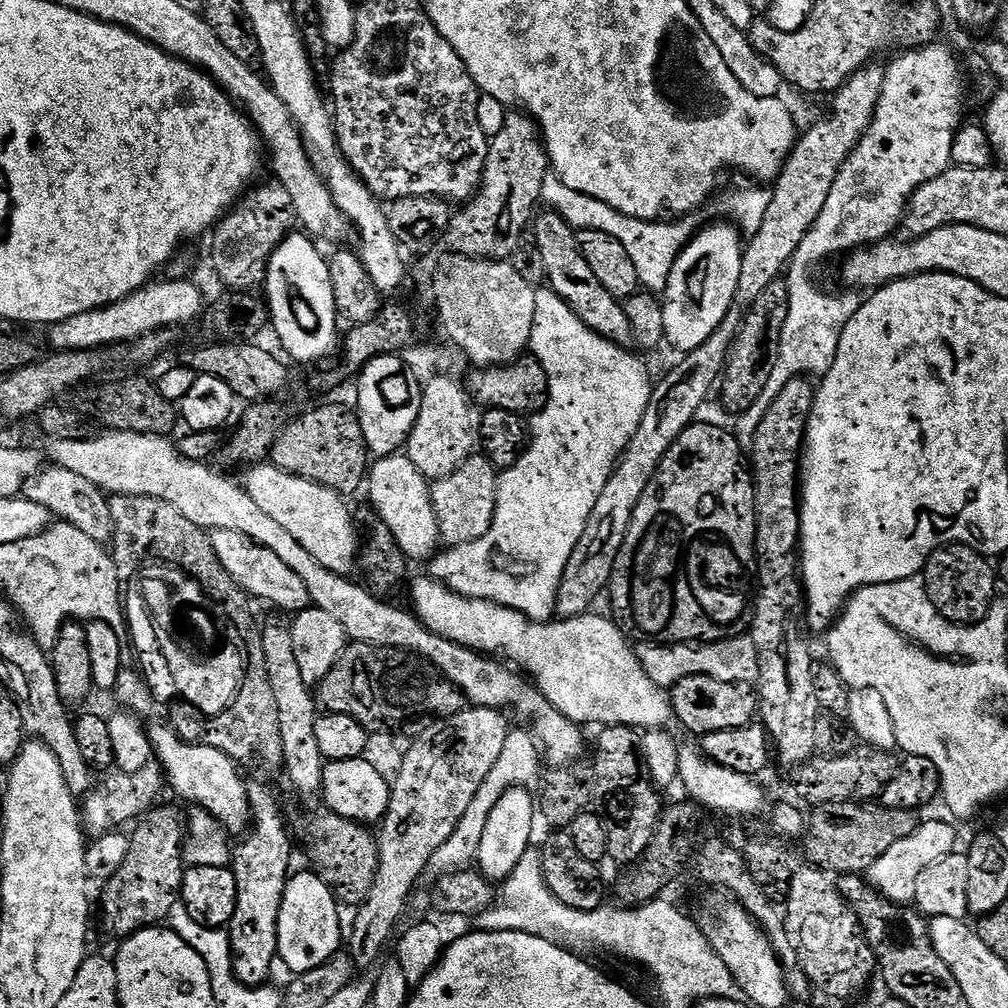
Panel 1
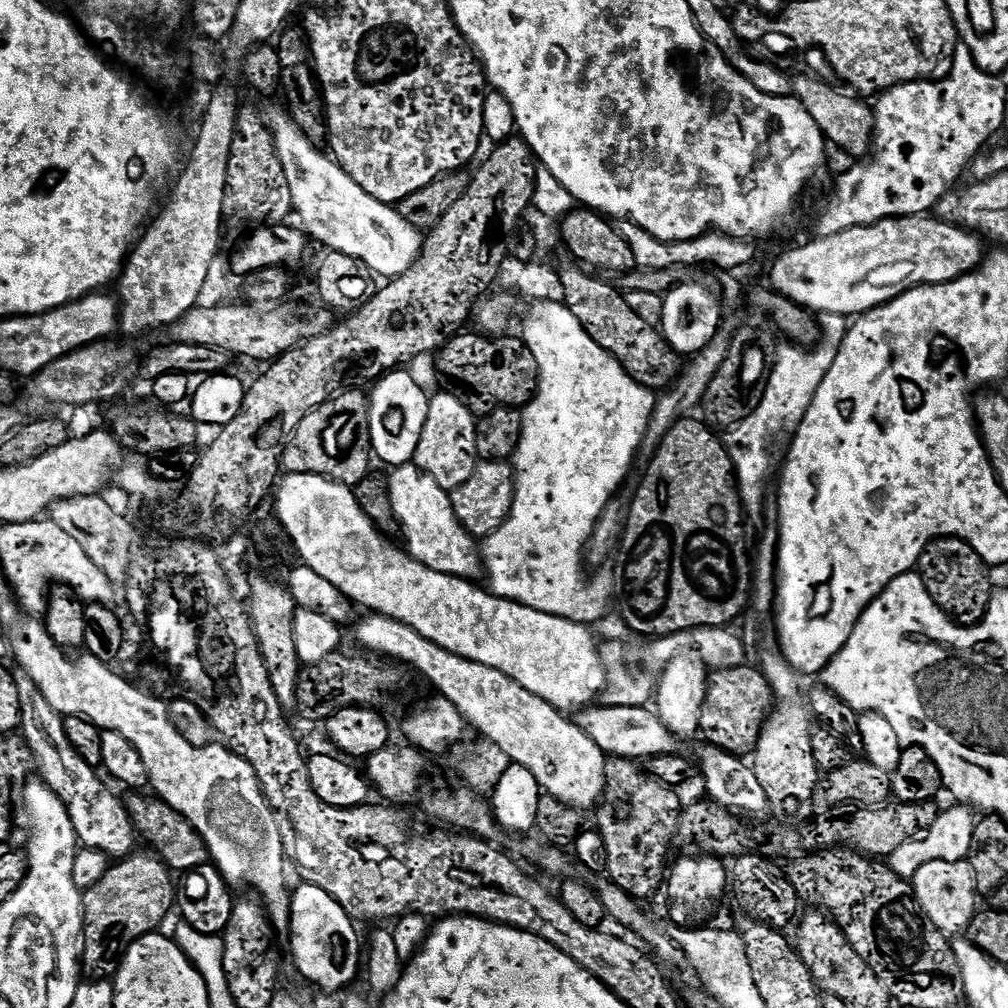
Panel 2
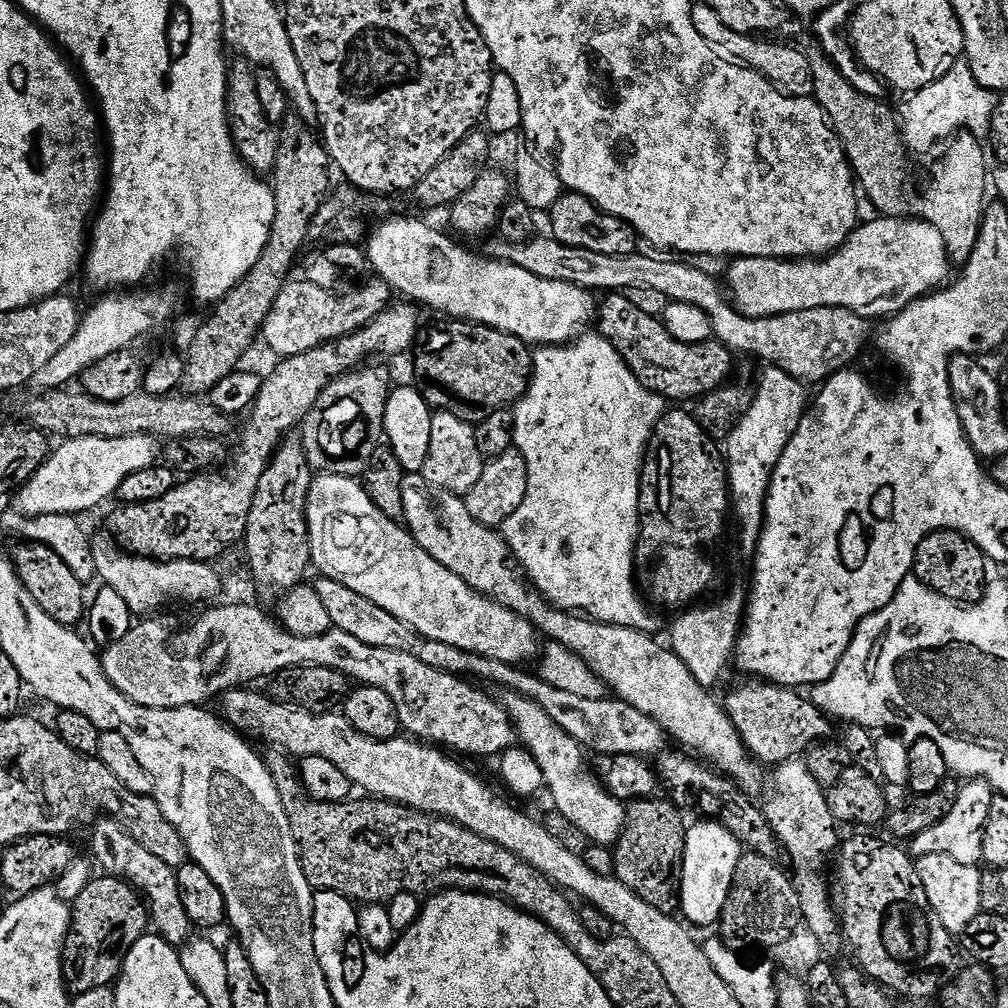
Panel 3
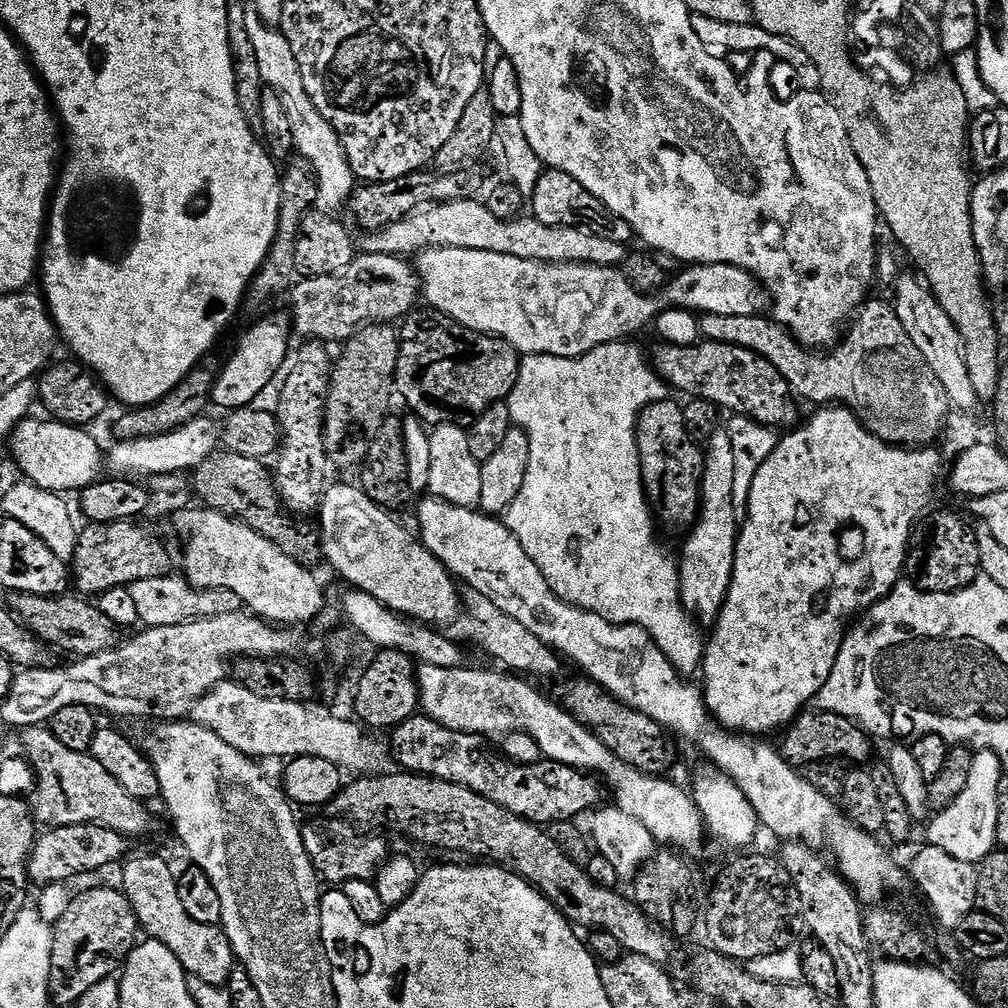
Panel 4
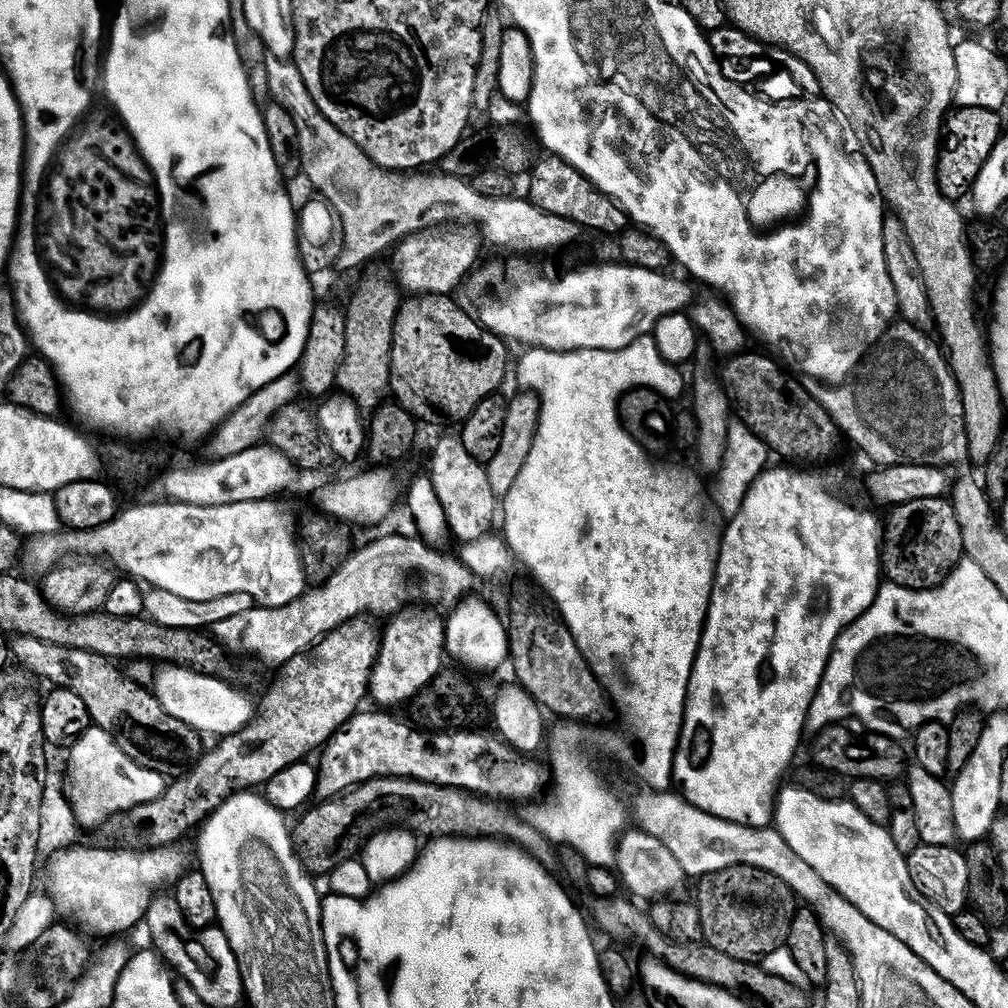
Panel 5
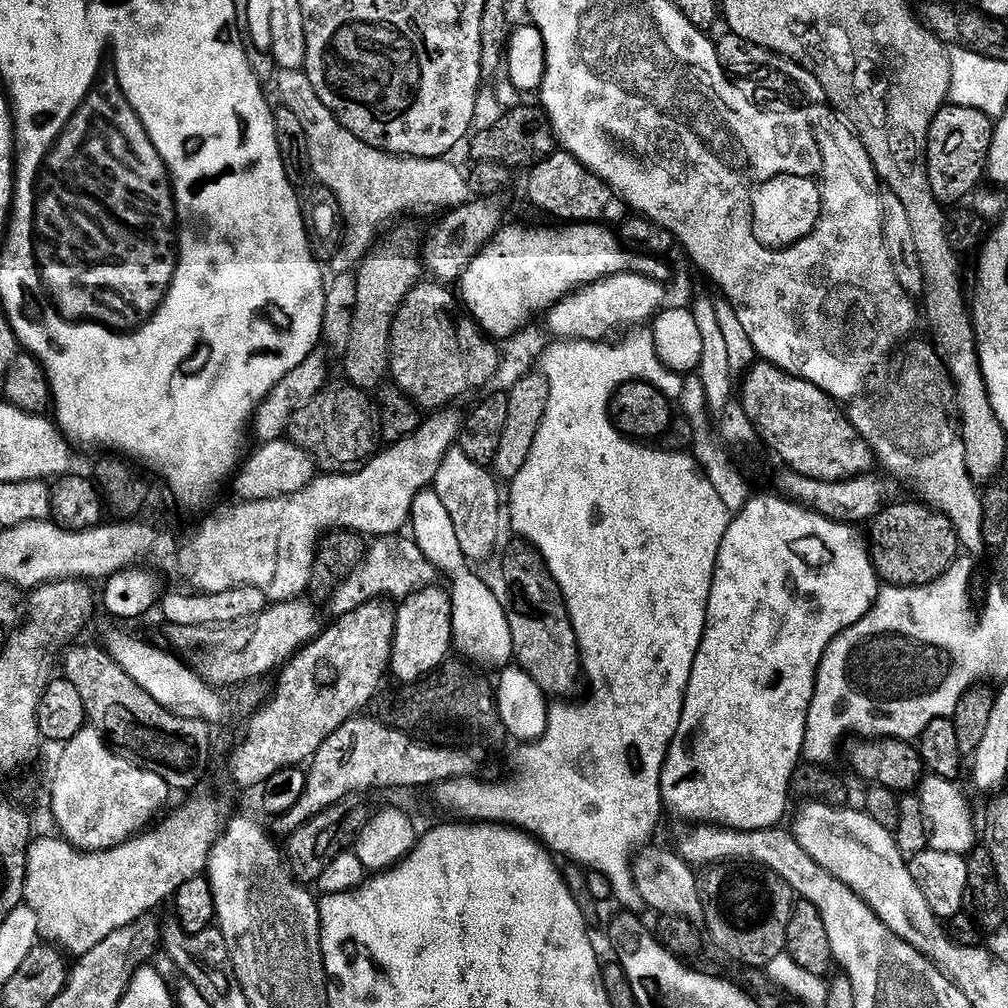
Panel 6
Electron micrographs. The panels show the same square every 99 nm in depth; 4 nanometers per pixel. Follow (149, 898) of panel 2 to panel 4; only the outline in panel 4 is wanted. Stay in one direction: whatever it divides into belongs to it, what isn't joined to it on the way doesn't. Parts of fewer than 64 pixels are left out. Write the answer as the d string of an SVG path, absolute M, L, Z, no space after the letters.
M88 888L80 893L77 891L70 906L66 906L66 914L54 921L52 928L52 969L48 975L49 1001L56 1002L60 996L62 1003L75 1005L84 997L86 990L90 990L90 986L98 986L98 982L109 979L113 975L112 971L115 968L117 971L127 957L135 932L138 932L136 916L123 891L116 889L115 892L112 888Z

